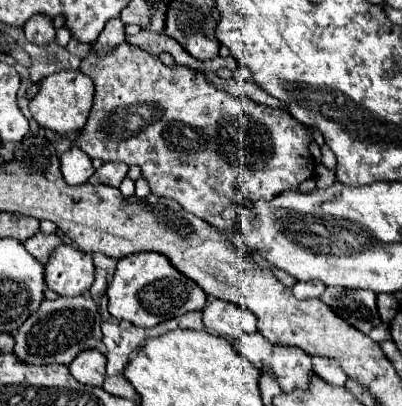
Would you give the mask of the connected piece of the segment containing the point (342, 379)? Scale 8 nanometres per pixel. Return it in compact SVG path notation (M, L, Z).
M310 355L312 359L312 367L314 371L330 385L344 385L346 383L346 373L342 371L340 363L336 363L336 359L326 359L322 355Z

